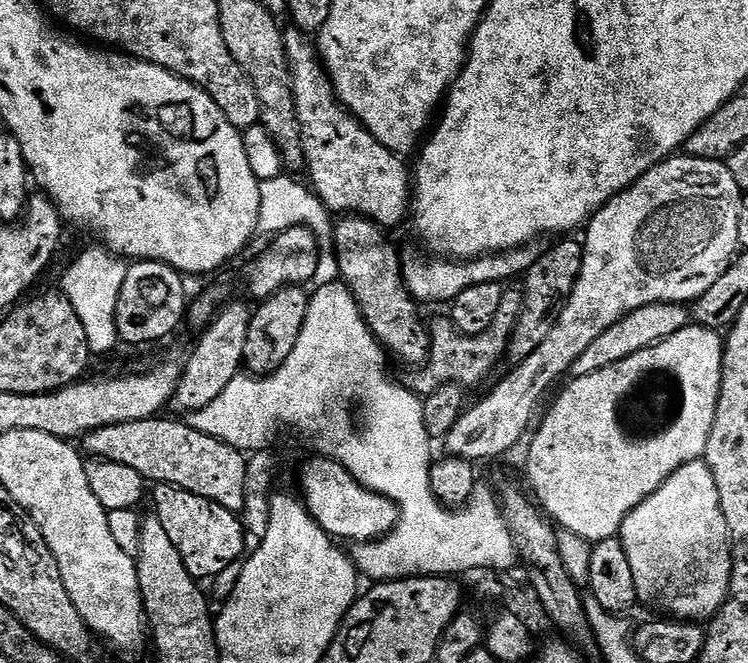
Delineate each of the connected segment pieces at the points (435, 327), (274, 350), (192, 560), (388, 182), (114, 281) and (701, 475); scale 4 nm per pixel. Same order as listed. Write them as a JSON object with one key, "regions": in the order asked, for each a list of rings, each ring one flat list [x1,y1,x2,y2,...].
{"regions":[[[505,291,502,298,502,307,498,310,498,318,490,330,486,330,477,336,467,336,460,332,452,323,451,319,431,321,430,331,432,334,432,354,422,370,416,370,409,380,407,387,411,388,417,396,423,398,434,394,436,388,444,384,480,384,496,368,496,363,502,361,508,355,508,344,512,341,512,335,516,329,516,323,520,318,520,312,524,309,523,291]],[[297,286,278,290,273,296,267,296,255,305,244,351,244,368,251,375,268,376,271,372,278,371,286,362,286,358,290,358,294,346,298,346,298,334,302,334,309,299,309,289]],[[156,484,156,508,154,514,166,526,170,542,178,546,186,570,197,582,211,581,222,574,232,563,239,561,246,552,246,531,241,517,235,512,218,506,213,500,190,494,185,488,176,488,172,484]],[[295,26,285,27,283,34,288,69,292,71,292,93,300,119,300,144,304,147,307,179,312,191,329,213,361,214,382,228,393,230,403,222,407,212,409,215,414,200,410,168,340,103,326,65,320,59,317,41]],[[103,246,84,252,68,268,66,295,74,306,82,326,88,331,88,346,97,353,108,352,118,344,116,307,129,265]],[[703,459,691,460,670,474,657,492,625,517,618,539,630,558,636,599,641,605,661,608,664,611,661,613,678,620,704,622,715,616,728,599,728,587,732,584,732,541,728,538,728,523,726,514,722,514,718,486,714,486,714,474]]]}

